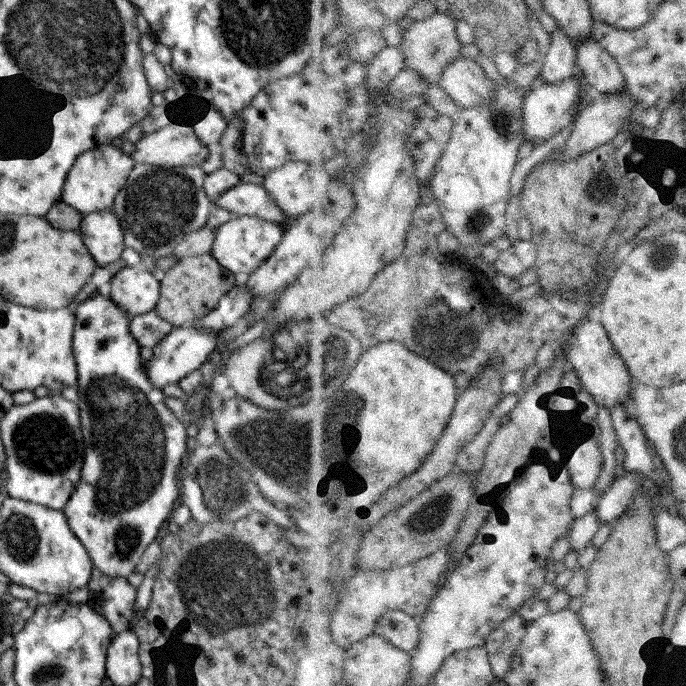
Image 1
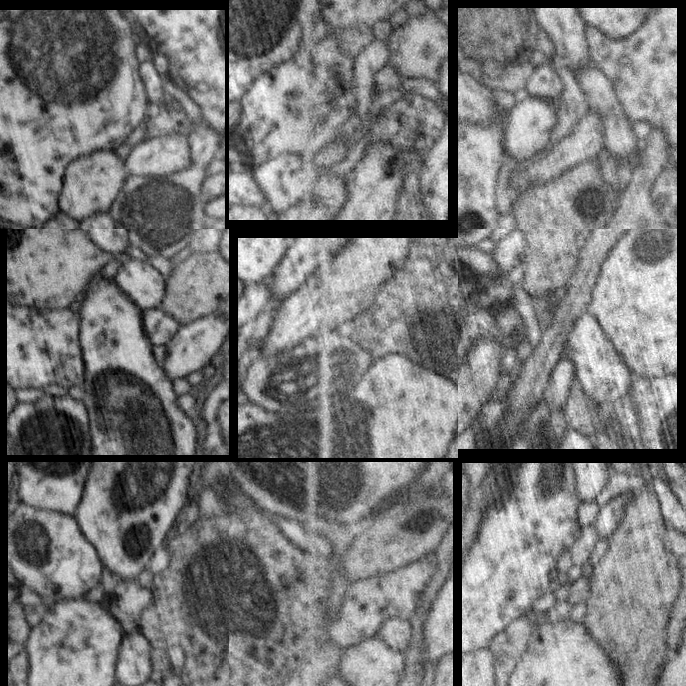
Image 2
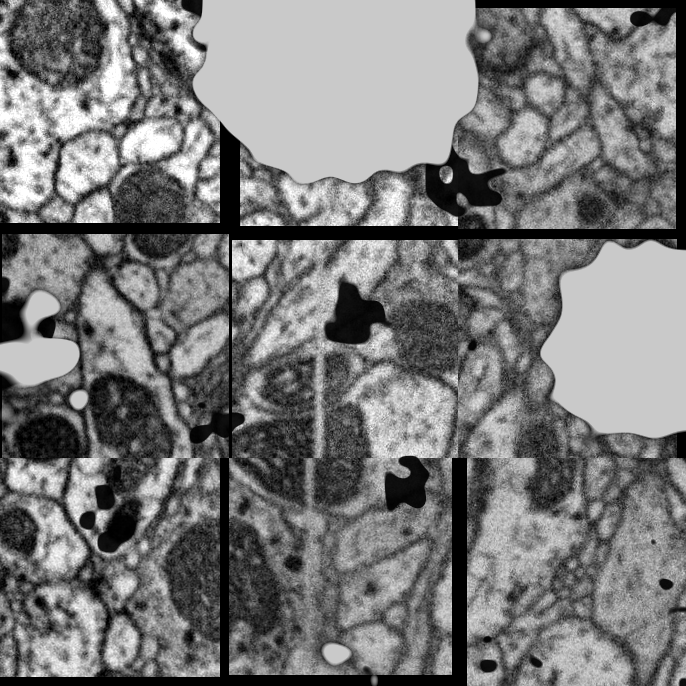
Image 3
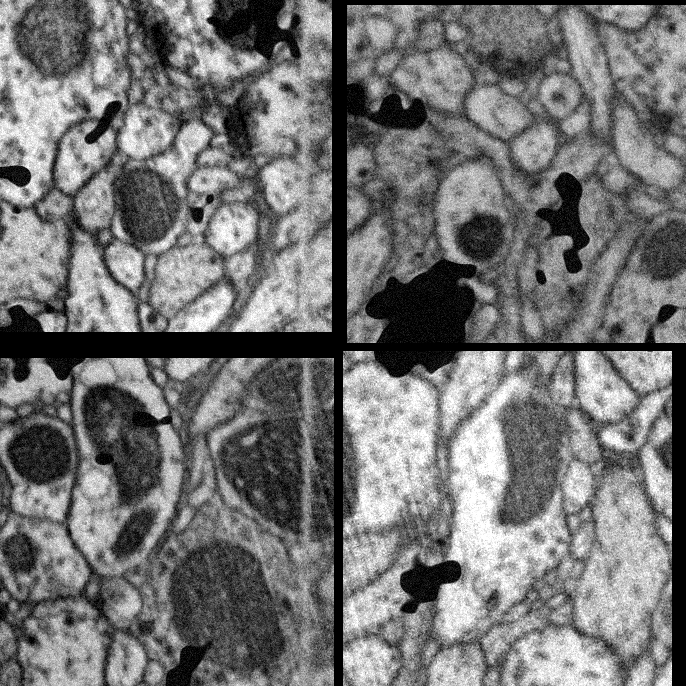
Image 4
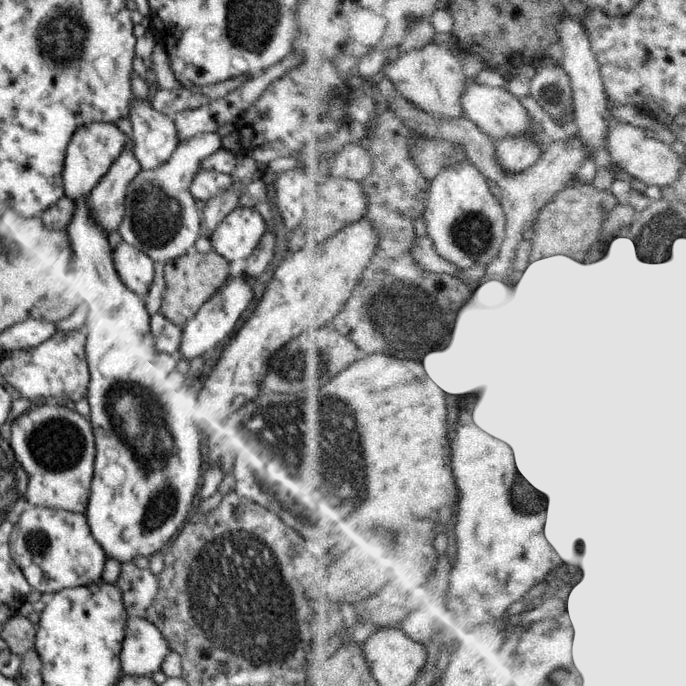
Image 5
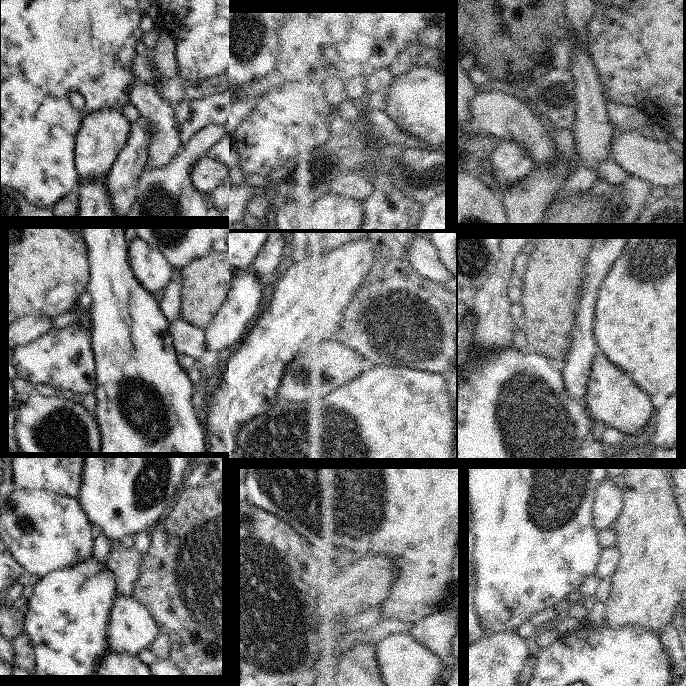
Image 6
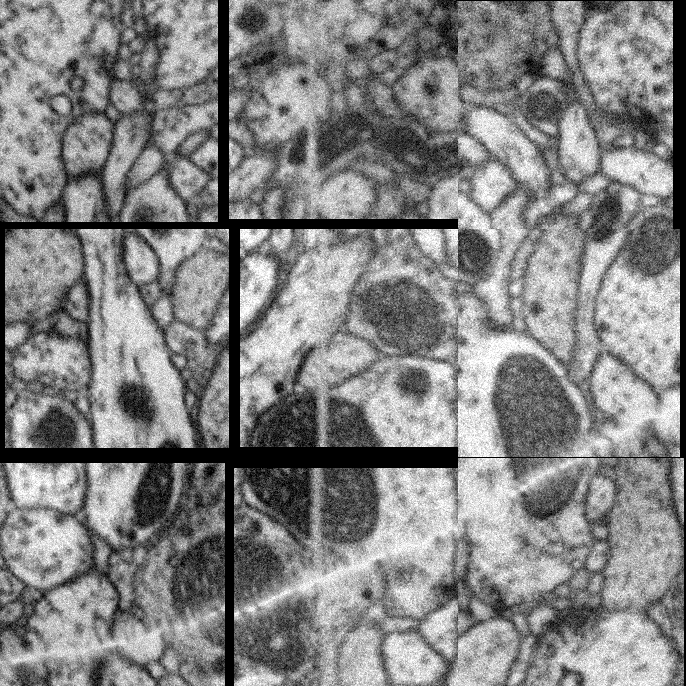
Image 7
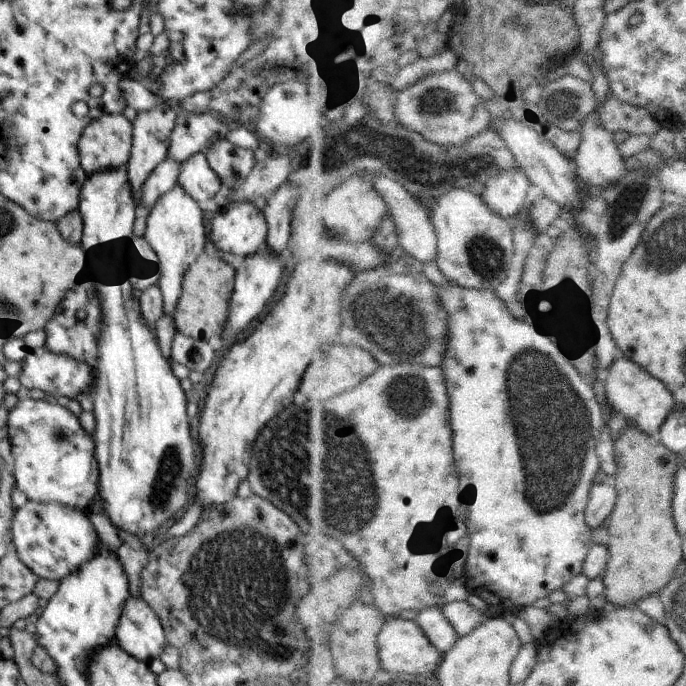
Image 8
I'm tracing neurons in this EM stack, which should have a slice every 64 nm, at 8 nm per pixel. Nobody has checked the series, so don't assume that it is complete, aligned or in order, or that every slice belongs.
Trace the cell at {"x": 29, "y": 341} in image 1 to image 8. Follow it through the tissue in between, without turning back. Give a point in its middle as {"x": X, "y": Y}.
{"x": 59, "y": 376}

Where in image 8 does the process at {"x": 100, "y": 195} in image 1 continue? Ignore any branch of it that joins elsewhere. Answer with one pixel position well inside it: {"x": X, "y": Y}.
{"x": 106, "y": 145}

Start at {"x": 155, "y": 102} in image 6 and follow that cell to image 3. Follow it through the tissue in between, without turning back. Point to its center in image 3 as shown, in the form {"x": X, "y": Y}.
{"x": 149, "y": 141}

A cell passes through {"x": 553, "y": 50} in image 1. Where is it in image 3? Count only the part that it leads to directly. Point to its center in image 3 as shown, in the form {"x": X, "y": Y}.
{"x": 549, "y": 93}

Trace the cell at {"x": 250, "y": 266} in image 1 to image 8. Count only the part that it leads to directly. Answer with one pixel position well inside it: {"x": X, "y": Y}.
{"x": 241, "y": 229}

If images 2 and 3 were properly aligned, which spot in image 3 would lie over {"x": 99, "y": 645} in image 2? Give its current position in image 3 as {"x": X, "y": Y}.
{"x": 82, "y": 632}

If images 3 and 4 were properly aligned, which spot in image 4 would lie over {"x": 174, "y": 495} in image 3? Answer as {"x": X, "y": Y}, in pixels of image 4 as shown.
{"x": 174, "y": 518}

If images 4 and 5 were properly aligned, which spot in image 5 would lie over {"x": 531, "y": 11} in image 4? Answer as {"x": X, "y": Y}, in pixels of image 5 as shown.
{"x": 522, "y": 2}

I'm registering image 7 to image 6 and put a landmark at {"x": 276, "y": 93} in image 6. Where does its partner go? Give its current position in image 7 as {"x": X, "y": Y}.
{"x": 284, "y": 72}

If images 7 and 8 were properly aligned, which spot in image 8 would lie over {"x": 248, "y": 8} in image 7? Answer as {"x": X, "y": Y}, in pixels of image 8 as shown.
{"x": 253, "y": 17}

